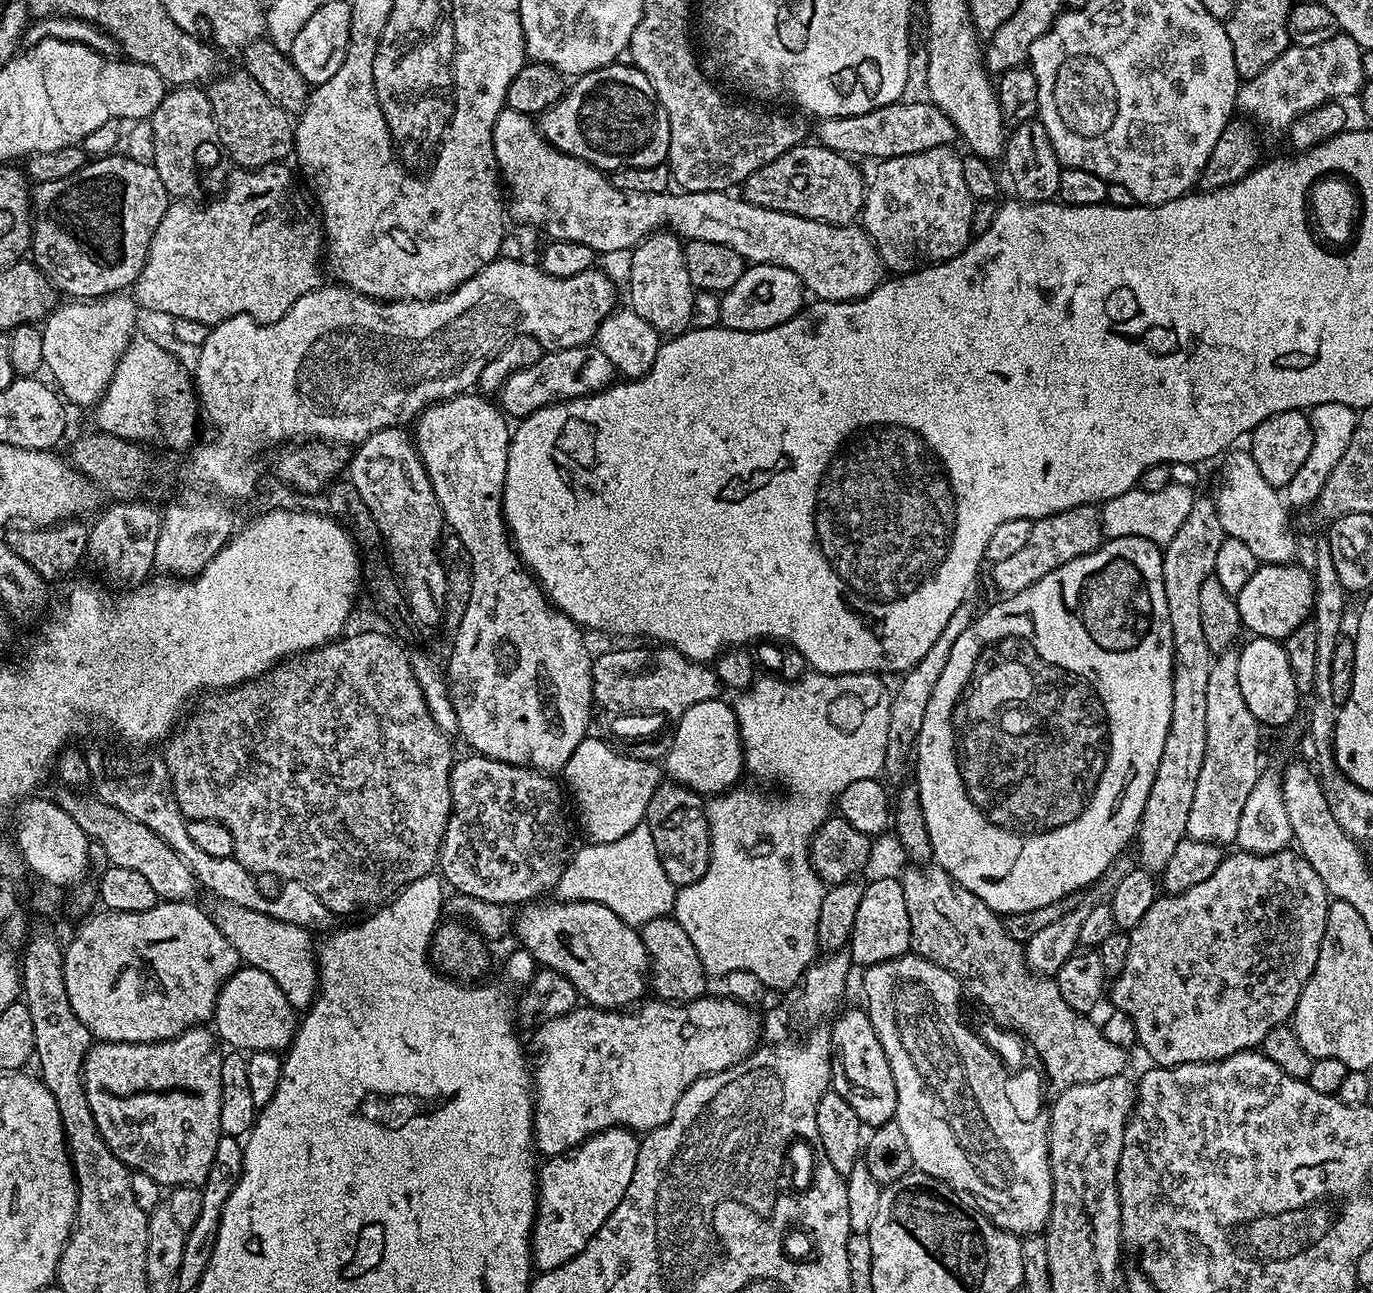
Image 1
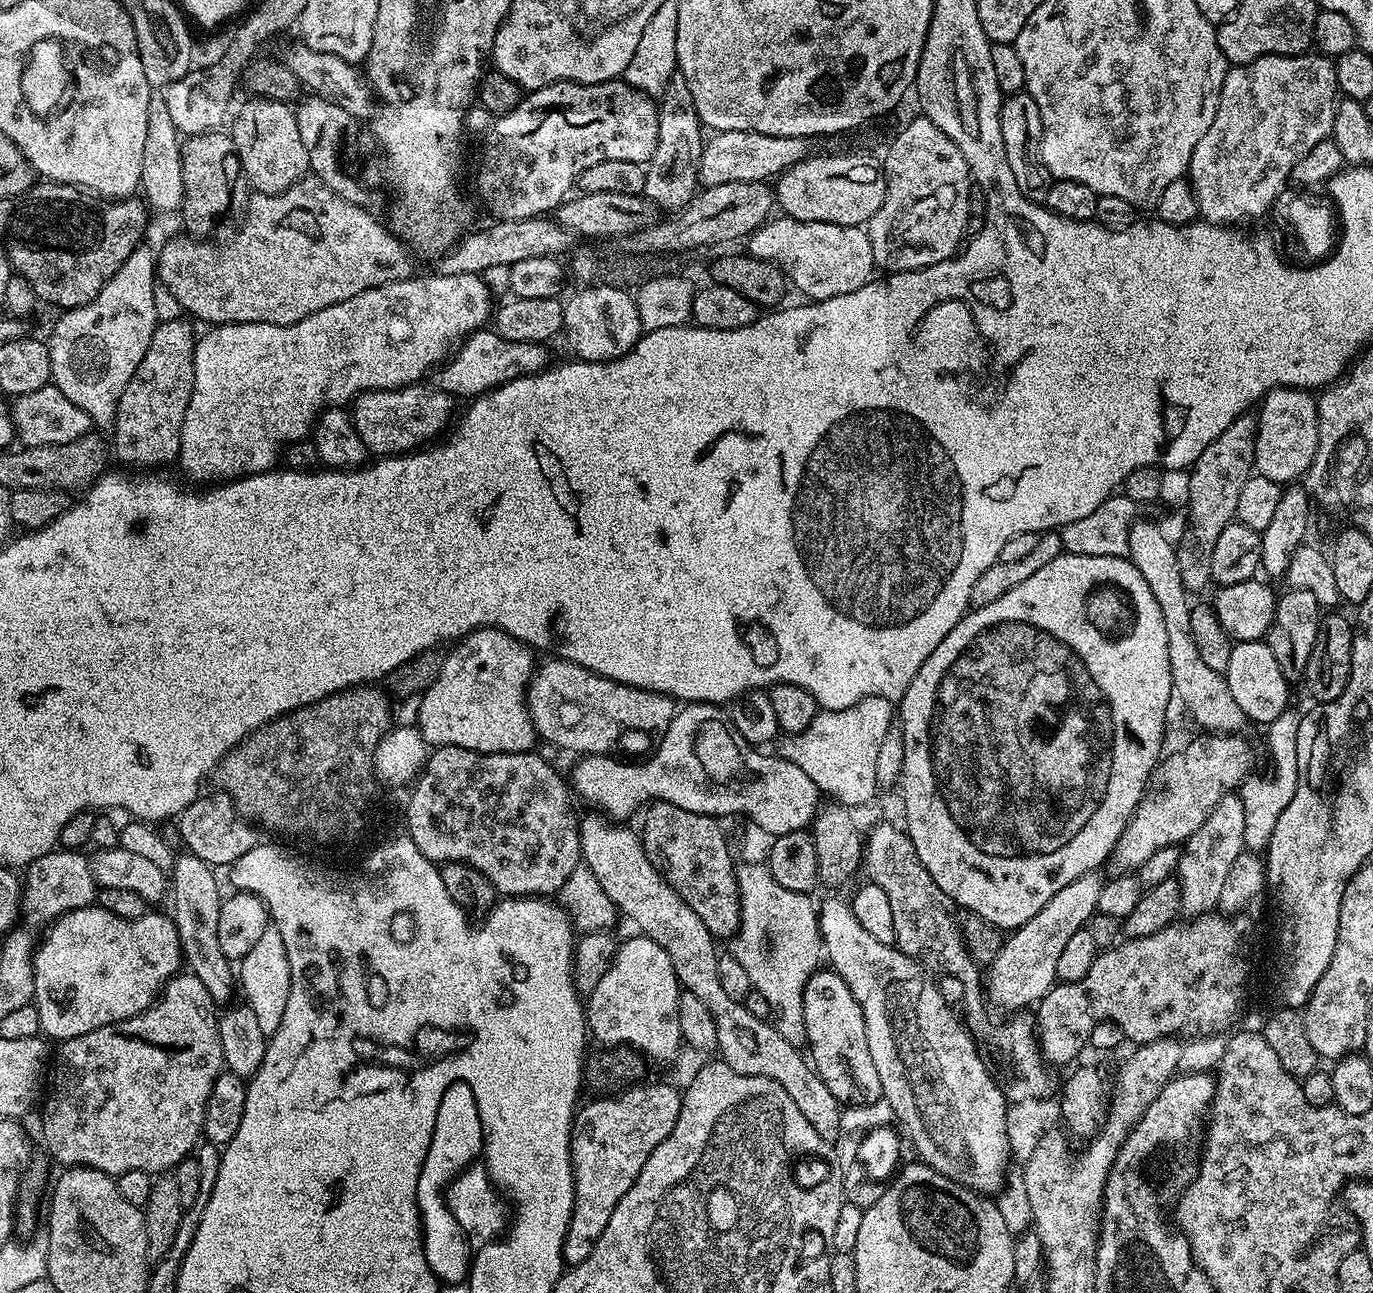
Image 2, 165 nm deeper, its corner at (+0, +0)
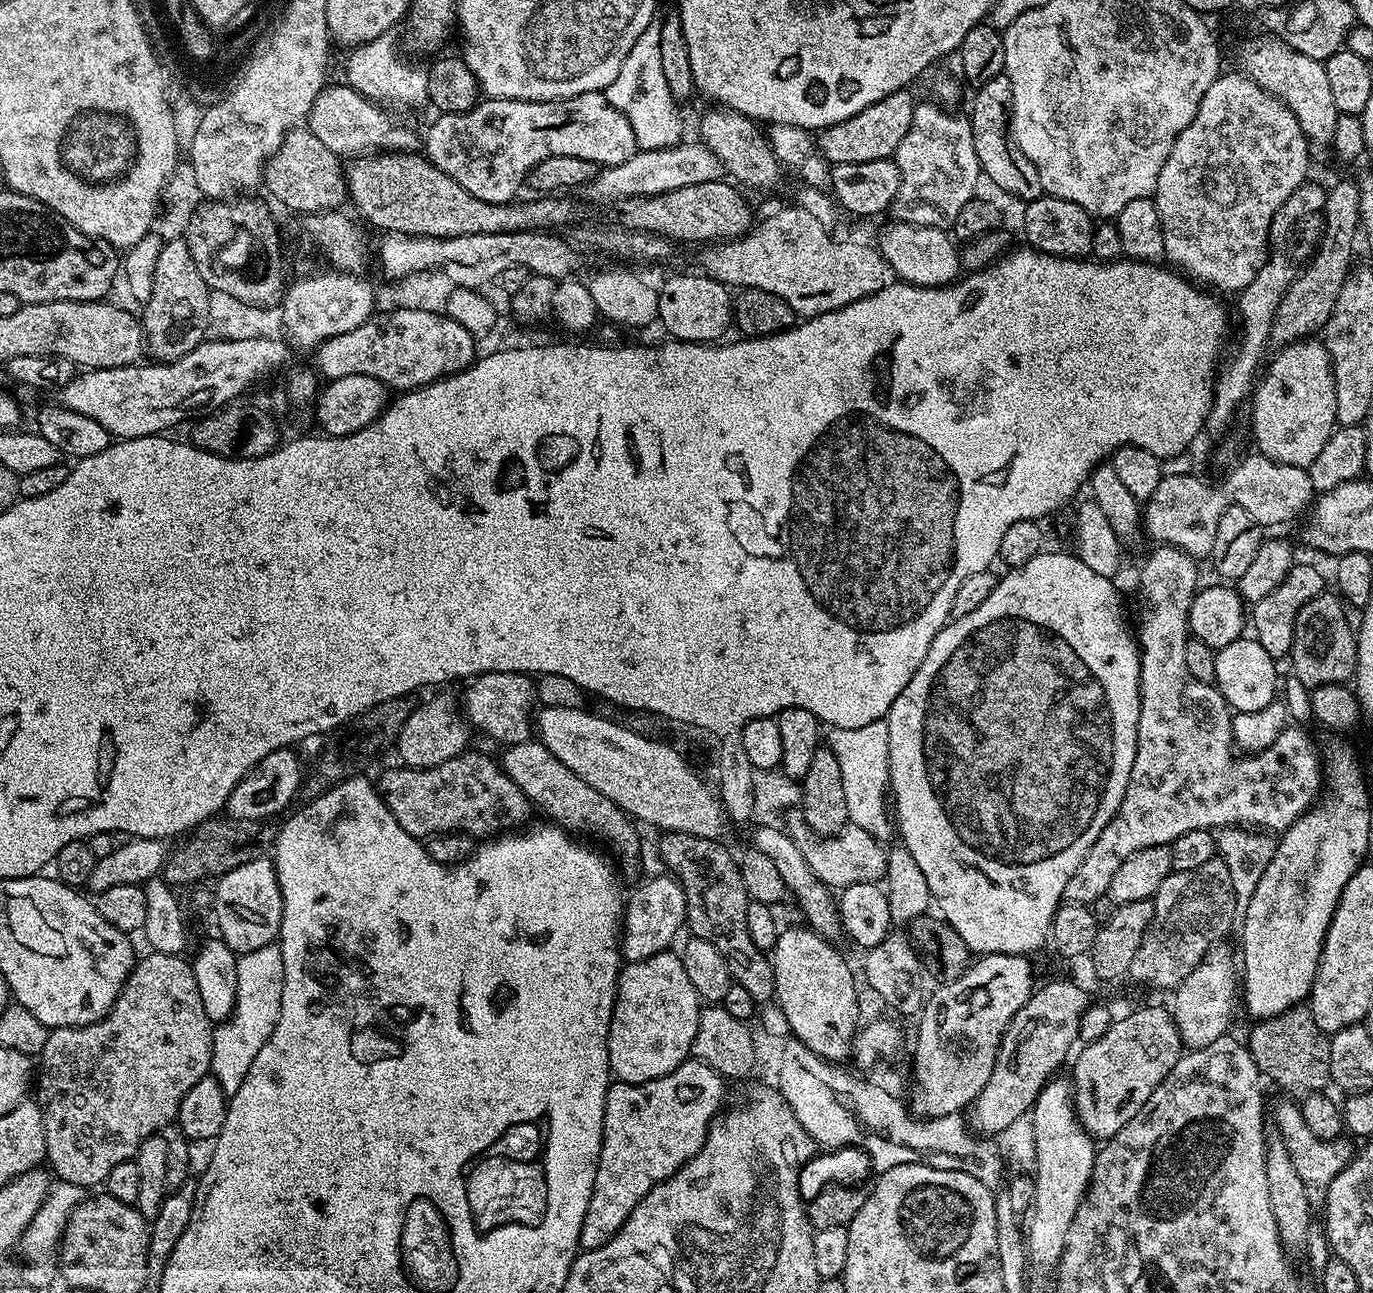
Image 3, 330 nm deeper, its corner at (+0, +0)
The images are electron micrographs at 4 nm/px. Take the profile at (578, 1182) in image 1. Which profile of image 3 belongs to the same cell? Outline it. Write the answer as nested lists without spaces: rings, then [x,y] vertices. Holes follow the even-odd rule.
[[[695,1058],[685,1060],[670,1074],[650,1082],[609,1083],[602,1154],[594,1174],[590,1206],[586,1206],[586,1218],[582,1218],[581,1249],[597,1248],[610,1242],[649,1190],[670,1178],[702,1150],[712,1119],[725,1107],[724,1084],[725,1077]]]

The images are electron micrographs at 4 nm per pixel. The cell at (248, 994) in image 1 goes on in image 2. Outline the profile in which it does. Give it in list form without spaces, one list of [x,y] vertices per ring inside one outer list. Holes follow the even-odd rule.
[[[189,852],[177,855],[170,873],[170,900],[172,896],[172,921],[178,930],[183,963],[202,986],[209,991],[217,1004],[229,1003],[236,990],[236,978],[231,961],[225,959],[218,941],[218,910],[222,899],[213,867]]]

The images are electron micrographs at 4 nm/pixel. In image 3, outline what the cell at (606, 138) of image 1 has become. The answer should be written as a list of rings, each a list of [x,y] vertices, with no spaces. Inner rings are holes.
[[[603,92],[578,94],[569,100],[498,100],[481,99],[470,110],[436,116],[437,120],[422,136],[423,155],[448,174],[462,190],[470,190],[474,198],[491,204],[506,204],[517,199],[516,191],[527,181],[528,171],[546,158],[566,154],[570,158],[586,158],[597,166],[611,166],[626,162],[638,150],[630,122],[617,108],[610,106]]]

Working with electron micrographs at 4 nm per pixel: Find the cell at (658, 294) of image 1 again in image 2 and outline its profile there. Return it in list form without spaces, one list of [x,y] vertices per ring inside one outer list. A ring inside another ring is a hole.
[[[677,74],[670,78],[670,82],[666,82],[666,90],[658,98],[656,113],[658,142],[644,170],[642,195],[657,209],[679,210],[691,202],[698,191],[696,167],[700,160],[700,149],[706,139],[698,118],[698,110],[694,110],[694,97],[690,94],[690,86],[686,86],[686,78]]]

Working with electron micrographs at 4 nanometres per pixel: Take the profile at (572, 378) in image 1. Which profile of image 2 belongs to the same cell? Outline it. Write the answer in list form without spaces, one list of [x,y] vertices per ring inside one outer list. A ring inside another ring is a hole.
[[[495,330],[486,331],[473,332],[445,359],[442,367],[435,373],[435,387],[453,398],[475,398],[499,388],[507,380],[516,380],[520,376],[534,376],[549,367],[550,359],[548,360],[547,347],[544,344],[510,342]]]

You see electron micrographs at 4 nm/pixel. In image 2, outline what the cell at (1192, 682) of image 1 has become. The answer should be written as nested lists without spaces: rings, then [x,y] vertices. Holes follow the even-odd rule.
[[[1251,411],[1242,413],[1192,464],[1189,471],[1190,490],[1186,505],[1188,530],[1175,545],[1178,570],[1182,574],[1184,587],[1189,590],[1204,588],[1213,583],[1212,555],[1214,542],[1226,526],[1237,519],[1238,500],[1248,477],[1253,475],[1256,463],[1256,439],[1258,438],[1258,419]]]

